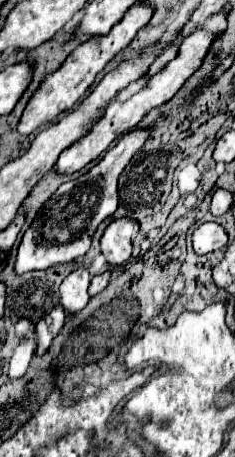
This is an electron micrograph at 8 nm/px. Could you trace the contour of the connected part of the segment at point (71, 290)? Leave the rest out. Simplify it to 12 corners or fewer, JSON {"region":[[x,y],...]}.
{"region":[[75,269],[61,283],[69,315],[87,305],[91,275]]}

